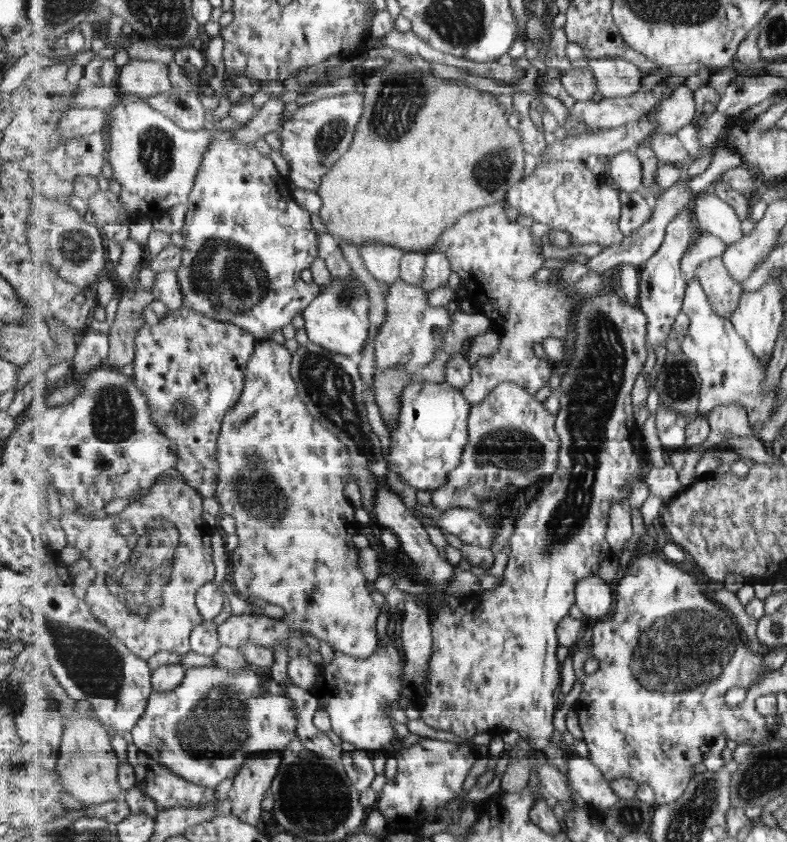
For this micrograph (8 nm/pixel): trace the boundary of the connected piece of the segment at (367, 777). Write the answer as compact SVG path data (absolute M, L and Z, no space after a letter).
M358 749L344 752L341 763L353 781L353 785L359 789L359 794L367 790L375 780L375 766L373 766L371 752Z

